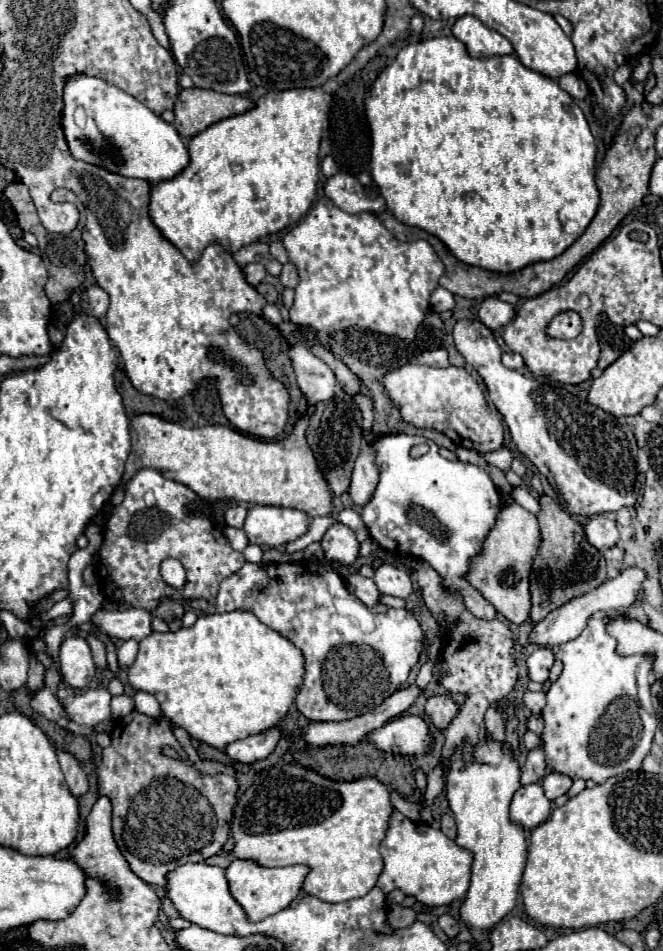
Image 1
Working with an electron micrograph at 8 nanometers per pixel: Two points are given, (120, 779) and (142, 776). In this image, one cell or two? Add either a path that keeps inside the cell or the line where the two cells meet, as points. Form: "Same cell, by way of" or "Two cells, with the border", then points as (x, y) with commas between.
Same cell, by way of (130, 782)

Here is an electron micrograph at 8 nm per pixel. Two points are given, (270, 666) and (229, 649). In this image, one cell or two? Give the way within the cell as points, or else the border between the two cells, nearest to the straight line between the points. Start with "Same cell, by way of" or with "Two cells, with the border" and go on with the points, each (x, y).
Same cell, by way of (250, 657)

